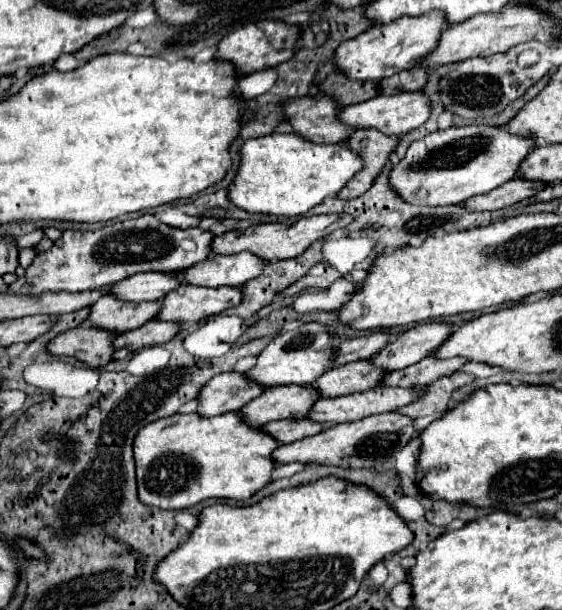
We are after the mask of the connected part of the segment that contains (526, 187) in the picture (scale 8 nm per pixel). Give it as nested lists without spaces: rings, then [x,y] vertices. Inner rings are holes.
[[[512,179],[484,195],[476,195],[468,201],[464,201],[464,209],[468,211],[496,211],[496,209],[504,209],[510,205],[516,205],[518,201],[532,197],[538,189],[542,189],[542,183],[534,183],[534,181],[526,181],[526,179]]]

